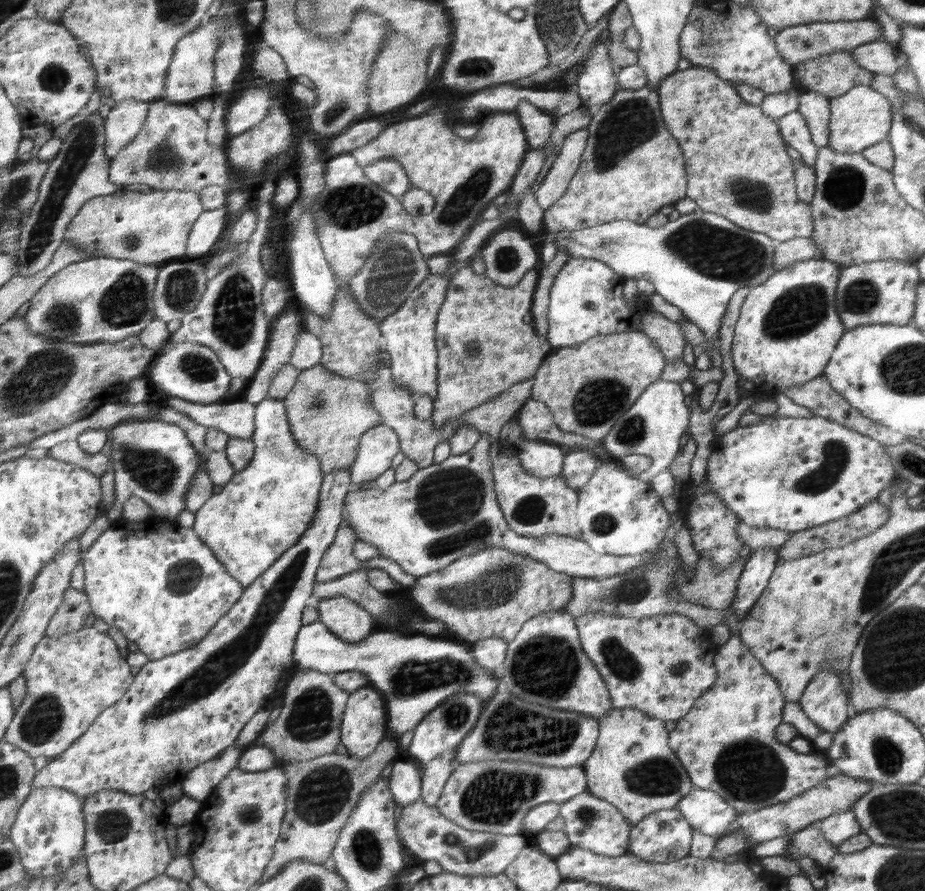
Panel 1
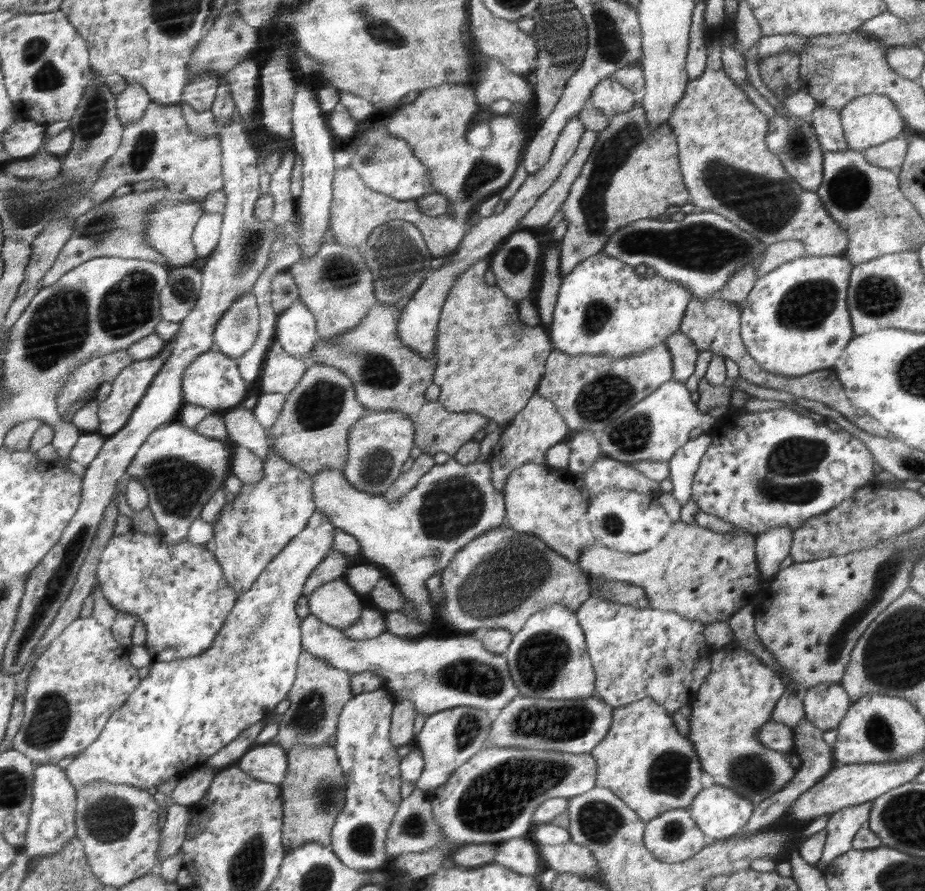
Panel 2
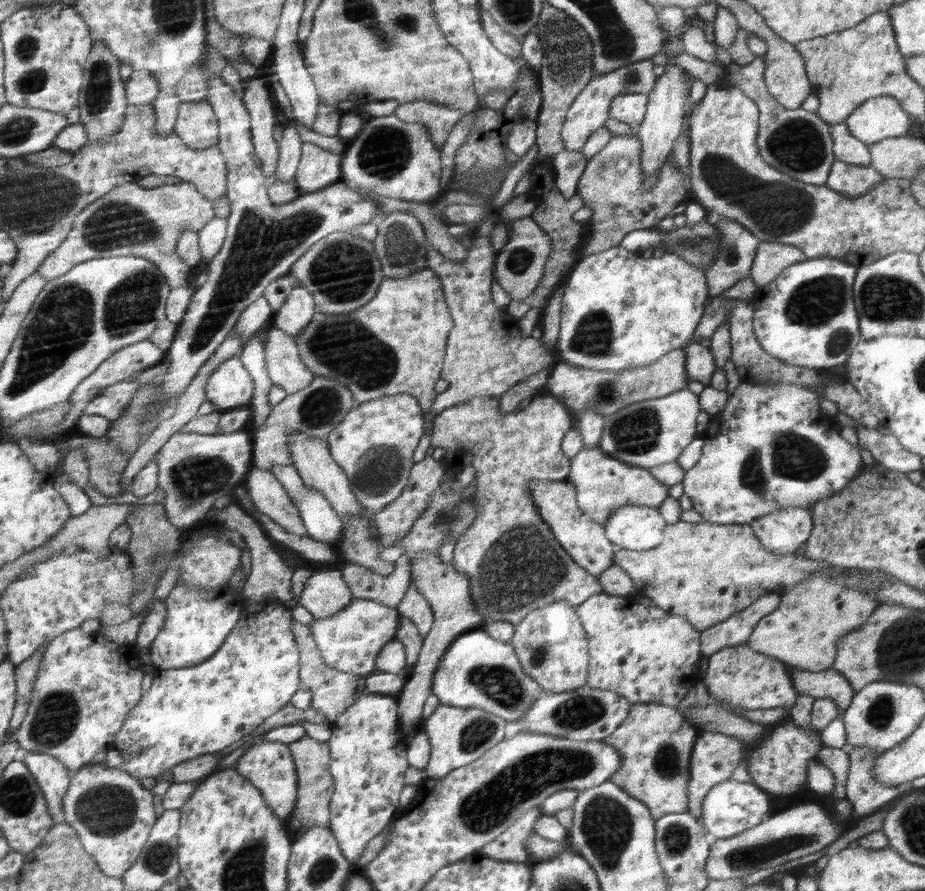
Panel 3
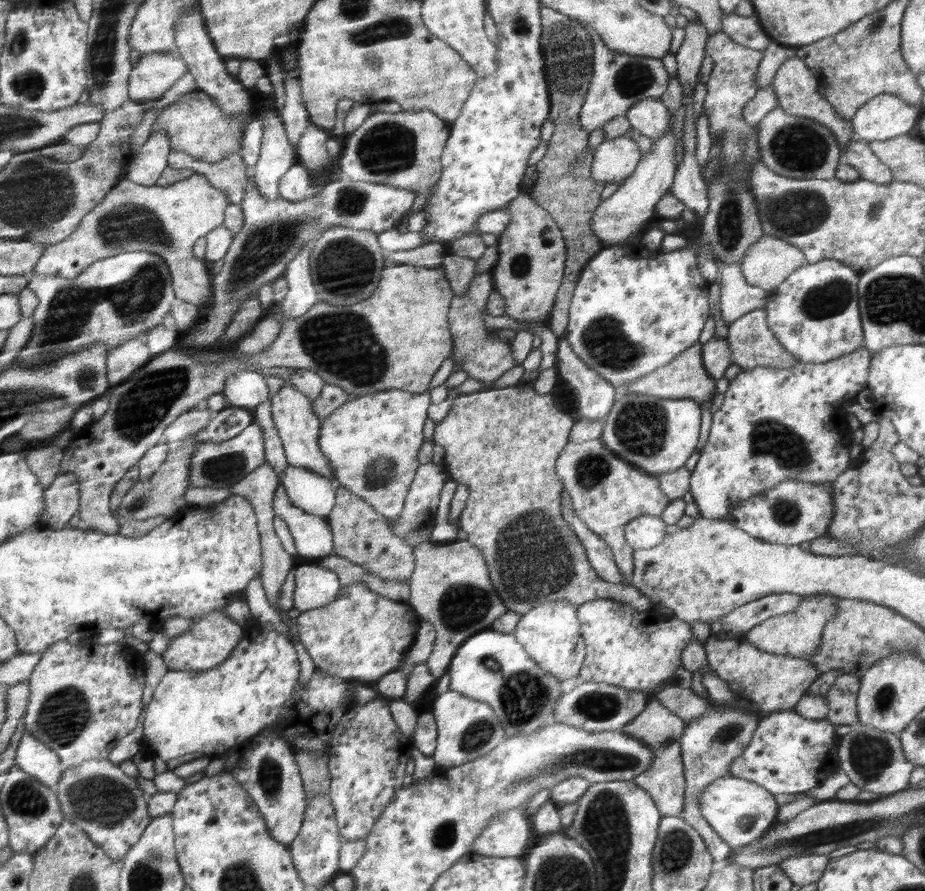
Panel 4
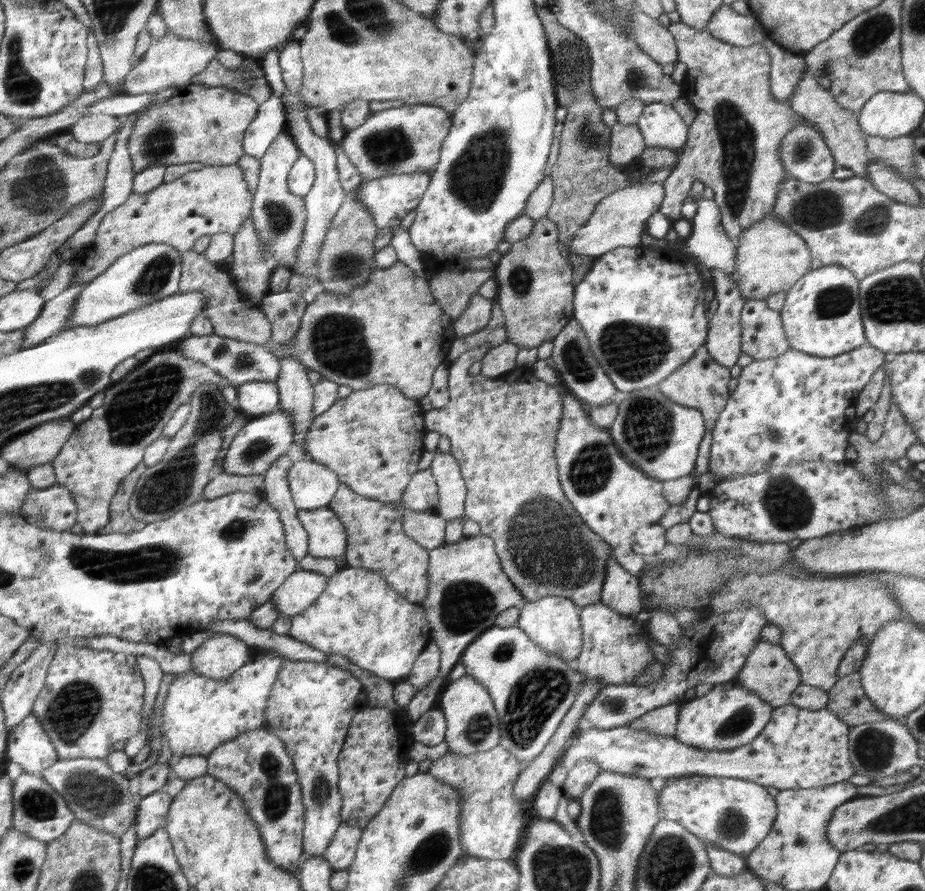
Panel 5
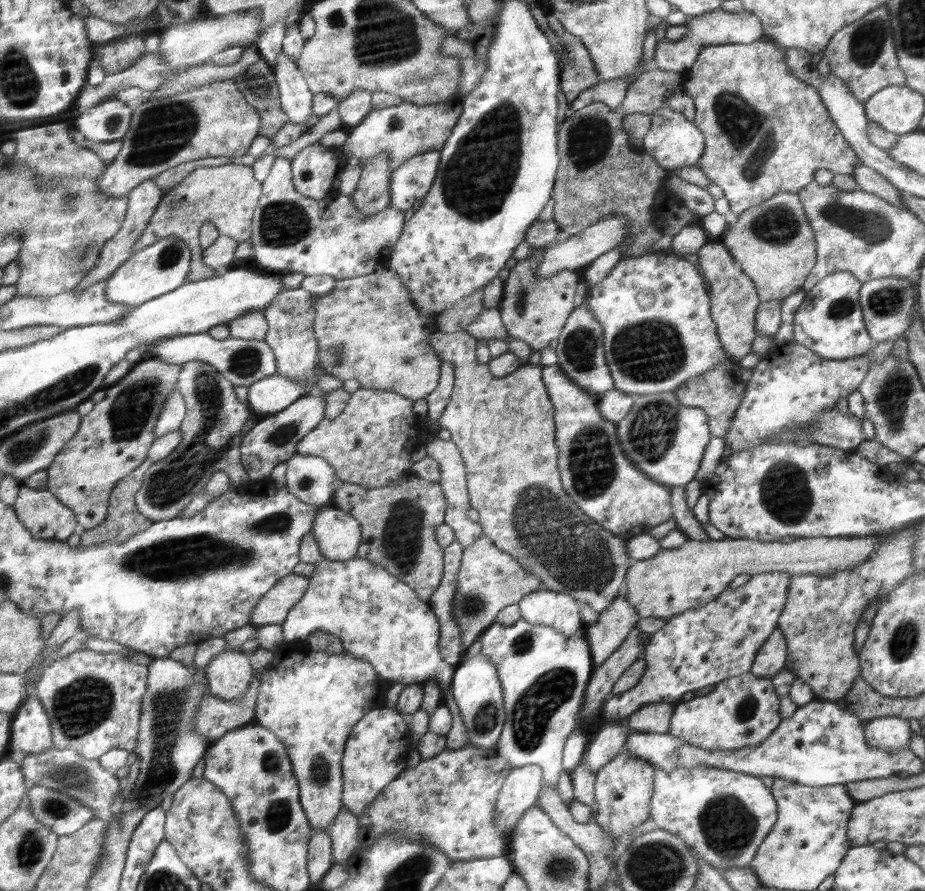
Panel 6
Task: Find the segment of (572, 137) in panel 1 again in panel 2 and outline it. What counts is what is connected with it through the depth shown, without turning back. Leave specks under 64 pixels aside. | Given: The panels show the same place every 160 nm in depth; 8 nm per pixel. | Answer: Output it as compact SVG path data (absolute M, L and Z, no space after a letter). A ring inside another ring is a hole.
M586 130L586 134L580 139L575 154L571 156L570 162L560 171L559 178L544 191L538 202L520 219L518 227L512 230L512 233L520 230L543 230L545 225L551 224L558 218L561 205L566 200L572 183L578 178L584 163L588 160L598 133L598 131Z

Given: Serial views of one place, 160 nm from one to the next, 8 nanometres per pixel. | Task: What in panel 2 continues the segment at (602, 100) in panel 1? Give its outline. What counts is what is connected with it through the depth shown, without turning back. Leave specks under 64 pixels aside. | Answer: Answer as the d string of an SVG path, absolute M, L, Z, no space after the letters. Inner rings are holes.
M613 75L603 78L595 86L589 101L592 107L598 108L608 117L629 111L638 104L634 98L634 90L623 87Z

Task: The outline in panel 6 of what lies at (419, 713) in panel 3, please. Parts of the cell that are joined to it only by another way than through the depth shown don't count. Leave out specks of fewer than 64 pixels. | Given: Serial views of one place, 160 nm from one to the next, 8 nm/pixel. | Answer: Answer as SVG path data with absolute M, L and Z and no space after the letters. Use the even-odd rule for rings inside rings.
M479 536L472 544L463 547L451 610L453 622L461 632L462 654L497 621L503 608L518 604L524 596L539 589L540 583L535 574L526 572L511 553L498 548L490 537Z

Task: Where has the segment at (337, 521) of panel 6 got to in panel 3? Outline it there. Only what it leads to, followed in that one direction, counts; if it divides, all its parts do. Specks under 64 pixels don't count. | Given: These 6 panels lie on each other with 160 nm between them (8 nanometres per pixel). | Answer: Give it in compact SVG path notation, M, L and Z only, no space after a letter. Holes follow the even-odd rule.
M251 465L244 484L252 503L260 513L267 514L280 524L286 532L306 536L307 529L299 510L293 504L288 492L272 472Z

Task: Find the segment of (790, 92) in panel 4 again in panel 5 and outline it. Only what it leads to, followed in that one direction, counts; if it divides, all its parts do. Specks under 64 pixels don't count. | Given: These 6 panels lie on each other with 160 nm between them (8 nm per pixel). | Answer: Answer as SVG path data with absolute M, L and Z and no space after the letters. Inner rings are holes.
M809 71L801 74L800 82L794 87L789 97L789 104L796 114L803 116L803 120L811 122L821 130L826 146L832 153L836 169L846 167L852 169L856 175L867 178L867 164L871 153L867 149L866 135L860 130L857 114L842 108L833 99L833 94L821 87L816 76Z

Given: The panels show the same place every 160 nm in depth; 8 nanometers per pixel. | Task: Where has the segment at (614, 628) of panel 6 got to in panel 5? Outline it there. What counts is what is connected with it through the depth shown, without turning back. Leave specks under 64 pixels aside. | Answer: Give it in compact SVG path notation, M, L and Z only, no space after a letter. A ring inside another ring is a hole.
M608 559L601 601L617 613L634 619L643 610L644 605L639 585L640 580L637 575L628 572L615 559Z

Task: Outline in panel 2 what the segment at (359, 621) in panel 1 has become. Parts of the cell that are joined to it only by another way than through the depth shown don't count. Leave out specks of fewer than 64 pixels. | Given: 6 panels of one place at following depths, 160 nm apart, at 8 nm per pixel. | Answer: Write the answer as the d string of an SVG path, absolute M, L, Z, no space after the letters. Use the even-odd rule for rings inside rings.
M332 580L307 595L310 614L334 628L353 626L364 610L358 594L346 580Z

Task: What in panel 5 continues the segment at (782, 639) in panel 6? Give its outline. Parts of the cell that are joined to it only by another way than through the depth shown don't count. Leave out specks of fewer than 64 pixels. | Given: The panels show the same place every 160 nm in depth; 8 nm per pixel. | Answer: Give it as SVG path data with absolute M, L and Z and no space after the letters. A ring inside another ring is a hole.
M760 640L758 646L747 656L743 670L739 672L738 678L732 681L742 684L750 692L755 692L762 700L768 701L774 709L788 705L793 692L802 683L799 669L787 655L787 651L781 645L764 640Z

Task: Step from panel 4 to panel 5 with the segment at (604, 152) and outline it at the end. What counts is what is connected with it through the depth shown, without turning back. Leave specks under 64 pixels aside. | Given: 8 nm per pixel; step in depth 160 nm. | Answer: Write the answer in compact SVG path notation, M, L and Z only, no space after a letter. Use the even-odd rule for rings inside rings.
M617 122L611 126L611 143L609 148L609 162L616 166L628 166L635 160L639 160L642 152L647 147L640 132L639 125L620 124Z

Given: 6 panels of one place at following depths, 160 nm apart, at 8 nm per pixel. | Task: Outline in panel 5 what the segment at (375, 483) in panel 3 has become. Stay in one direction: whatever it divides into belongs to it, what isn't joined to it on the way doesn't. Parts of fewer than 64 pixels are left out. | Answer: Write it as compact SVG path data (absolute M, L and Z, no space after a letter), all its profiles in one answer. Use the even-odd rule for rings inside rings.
M380 384L378 386L367 388L366 390L352 391L346 398L338 399L325 413L319 414L311 423L309 428L309 434L307 435L307 442L305 443L305 452L311 460L325 464L332 472L337 474L338 480L341 484L348 485L351 489L360 493L362 496L379 500L380 502L388 502L388 505L400 505L401 498L405 494L405 489L411 482L410 478L413 478L412 474L418 472L418 460L424 452L424 444L422 444L422 438L424 438L424 412L418 404L418 399L408 397L399 388L392 386L391 384ZM404 510L402 515L402 530L412 540L422 544L426 550L431 551L445 542L445 526L447 522L441 516L412 512L411 510Z

